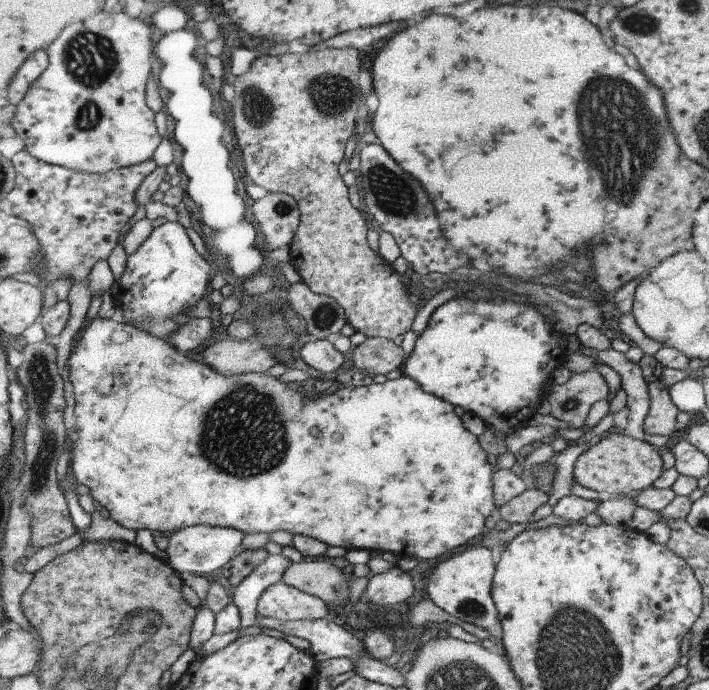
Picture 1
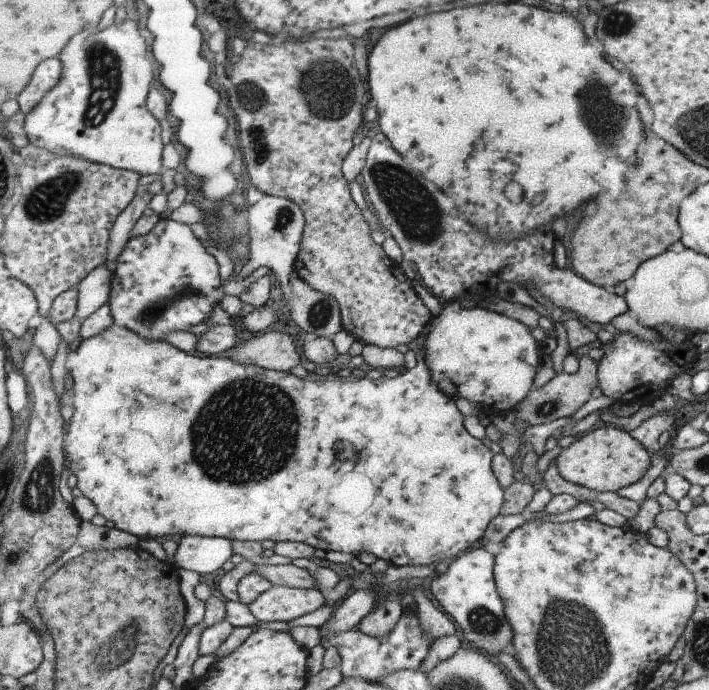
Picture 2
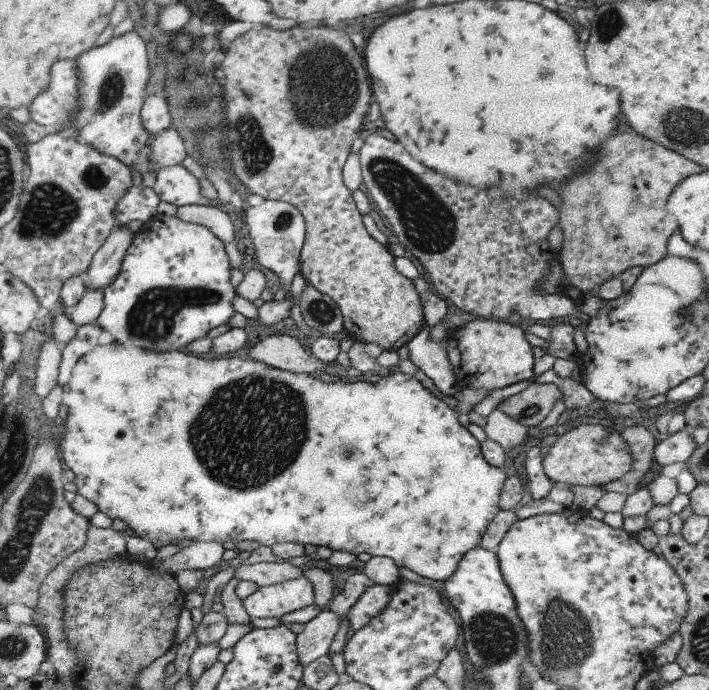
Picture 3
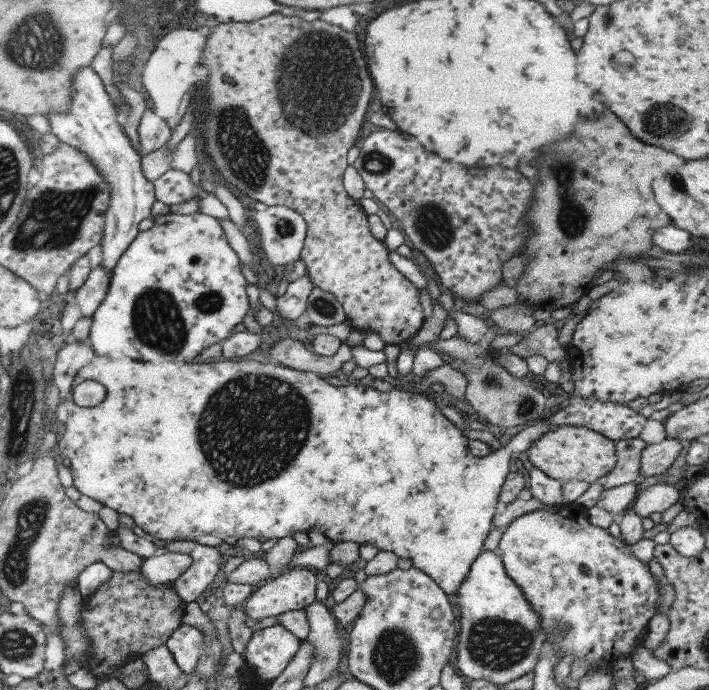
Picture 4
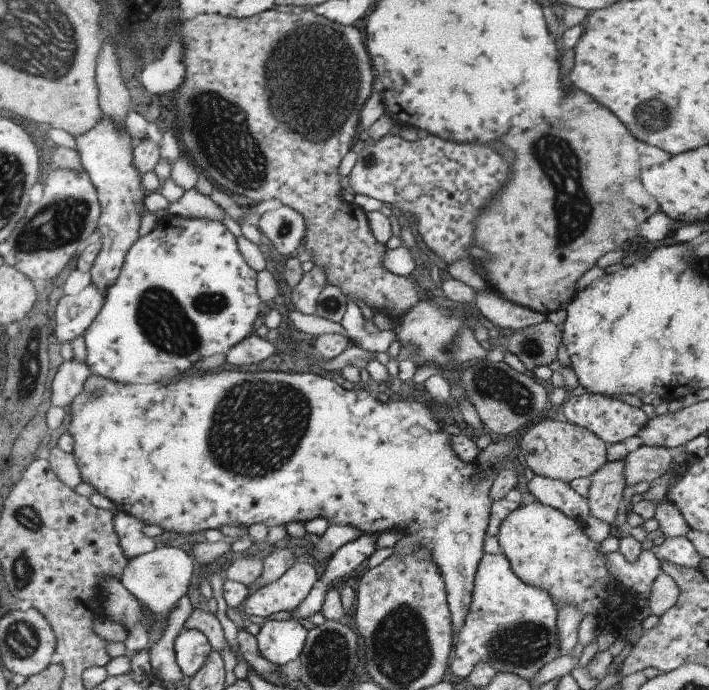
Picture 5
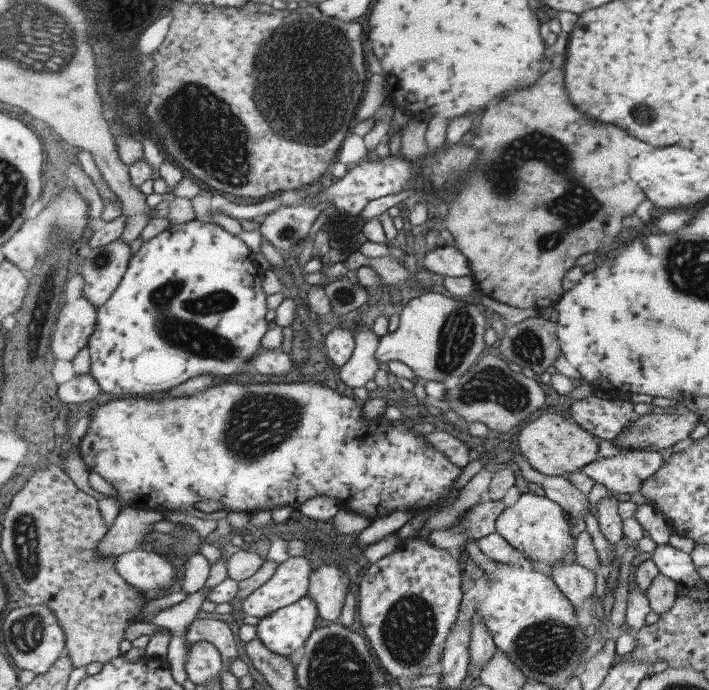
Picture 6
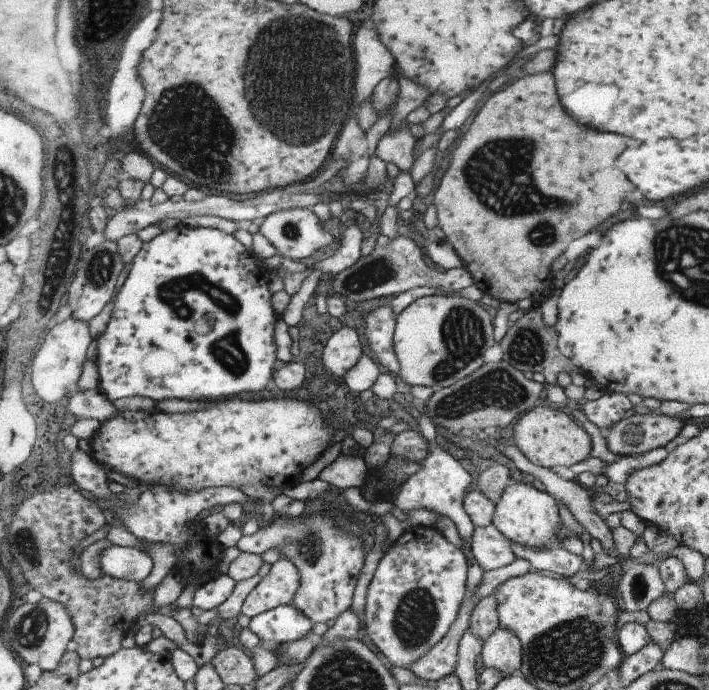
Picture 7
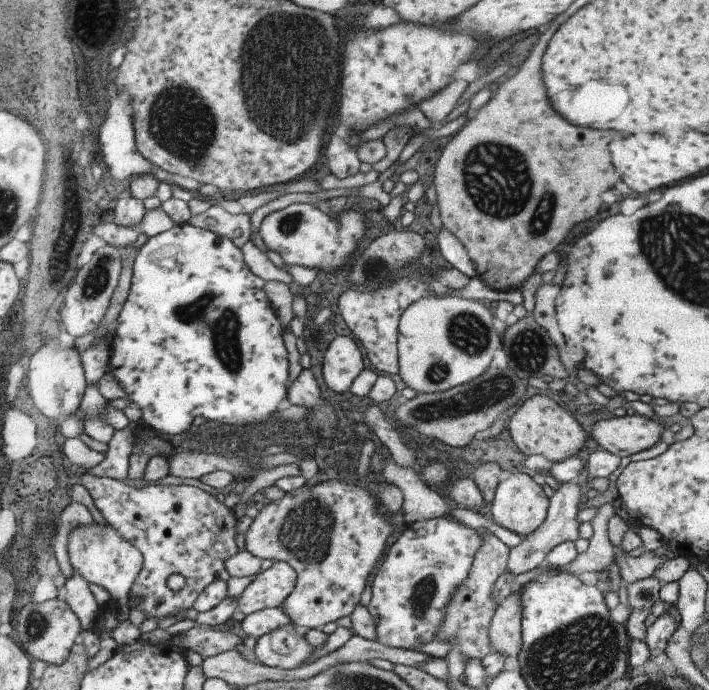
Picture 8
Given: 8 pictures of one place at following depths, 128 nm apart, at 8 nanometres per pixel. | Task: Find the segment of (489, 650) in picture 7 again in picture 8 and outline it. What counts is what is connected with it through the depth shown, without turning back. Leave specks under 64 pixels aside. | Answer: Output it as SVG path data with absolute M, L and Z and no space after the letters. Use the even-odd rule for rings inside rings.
M515 590L501 606L498 606L496 617L489 630L489 636L492 637L493 642L493 651L503 652L509 658L511 656L518 658L523 647L523 600L521 600L521 592L523 590Z

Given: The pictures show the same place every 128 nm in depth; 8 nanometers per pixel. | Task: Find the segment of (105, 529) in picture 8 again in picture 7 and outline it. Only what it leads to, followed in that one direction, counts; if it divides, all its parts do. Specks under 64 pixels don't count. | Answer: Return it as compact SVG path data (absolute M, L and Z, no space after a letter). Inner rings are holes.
M118 545L108 548L101 555L101 564L101 574L138 583L143 582L153 570L153 560L145 552Z

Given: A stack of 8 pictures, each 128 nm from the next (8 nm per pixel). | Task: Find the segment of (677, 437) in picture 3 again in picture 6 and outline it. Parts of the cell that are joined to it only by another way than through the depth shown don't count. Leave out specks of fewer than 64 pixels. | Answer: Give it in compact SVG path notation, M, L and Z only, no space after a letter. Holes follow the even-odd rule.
M625 449L614 457L591 463L583 471L607 487L609 493L631 496L641 492L644 482L656 475L666 461L664 452Z

